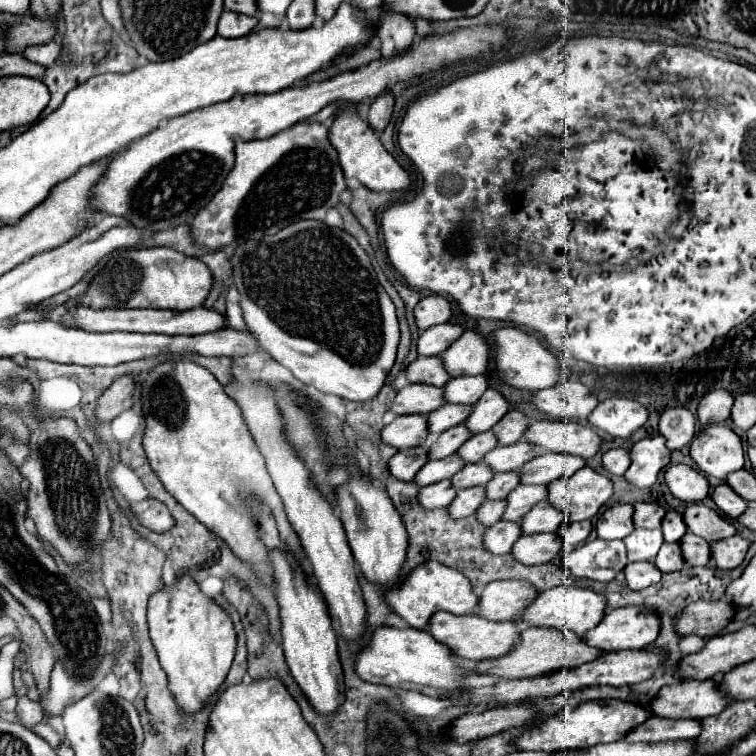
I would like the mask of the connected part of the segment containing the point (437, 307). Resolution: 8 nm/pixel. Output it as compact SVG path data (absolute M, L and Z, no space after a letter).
M427 295L415 307L415 323L419 329L429 329L439 323L447 323L451 317L451 305L441 295Z

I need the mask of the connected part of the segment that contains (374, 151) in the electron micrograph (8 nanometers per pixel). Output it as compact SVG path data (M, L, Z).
M339 109L335 113L333 125L329 129L329 141L339 153L339 163L347 179L355 177L361 181L361 185L375 189L375 191L401 191L409 187L409 175L407 171L395 161L395 157L381 145L377 133L369 127L365 119L359 117L359 113L349 109Z

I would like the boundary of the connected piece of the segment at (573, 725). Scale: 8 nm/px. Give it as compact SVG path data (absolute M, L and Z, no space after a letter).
M597 699L581 703L577 709L563 709L555 715L551 715L547 721L543 721L539 727L533 727L525 733L521 733L515 739L515 747L523 751L573 751L573 749L585 749L599 743L611 743L619 741L637 727L637 703L619 701L619 699Z

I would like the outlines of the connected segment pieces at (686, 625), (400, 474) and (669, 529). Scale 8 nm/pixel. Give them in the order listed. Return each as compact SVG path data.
M697 601L687 605L679 621L675 623L675 631L681 637L699 635L699 637L713 637L733 619L735 611L727 601Z
M411 447L411 449L399 449L395 457L389 459L389 473L395 479L401 481L413 481L415 473L427 463L427 447Z
M667 511L667 515L663 517L663 523L661 523L661 529L663 529L665 541L679 541L687 531L683 517L677 511Z

